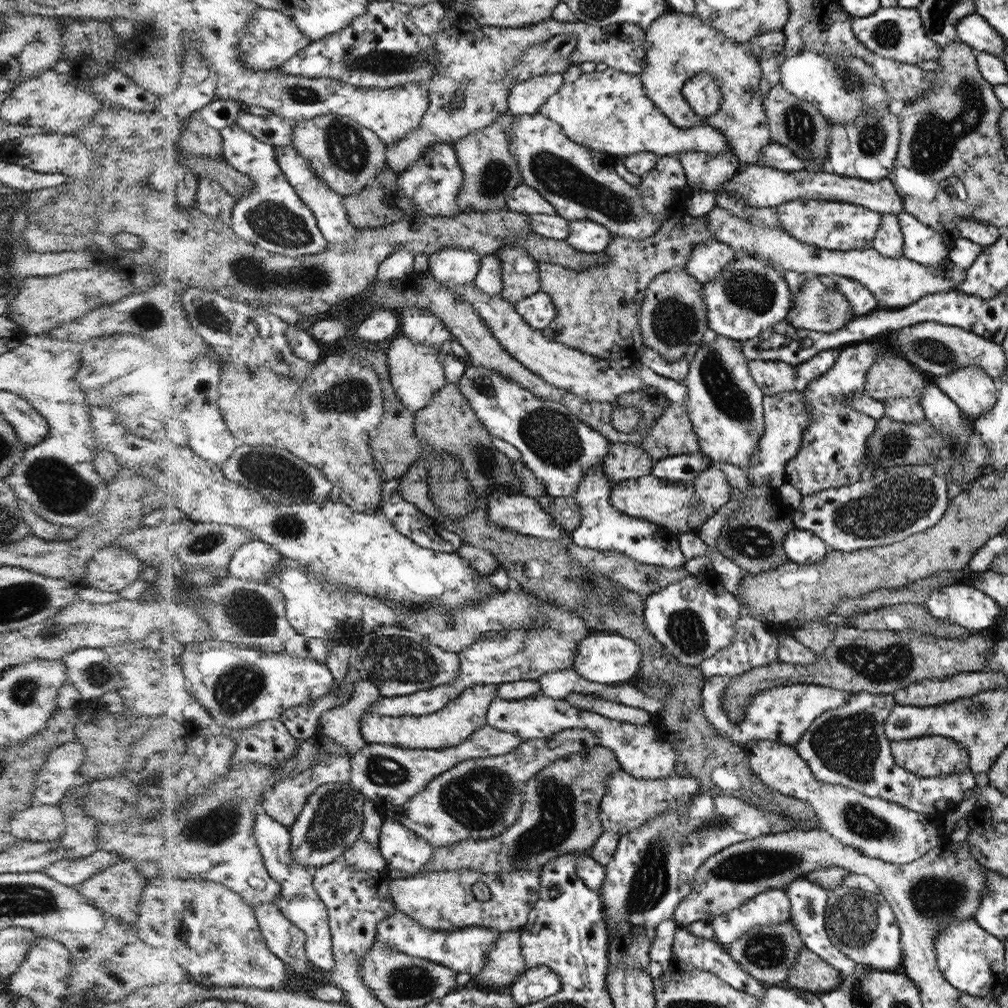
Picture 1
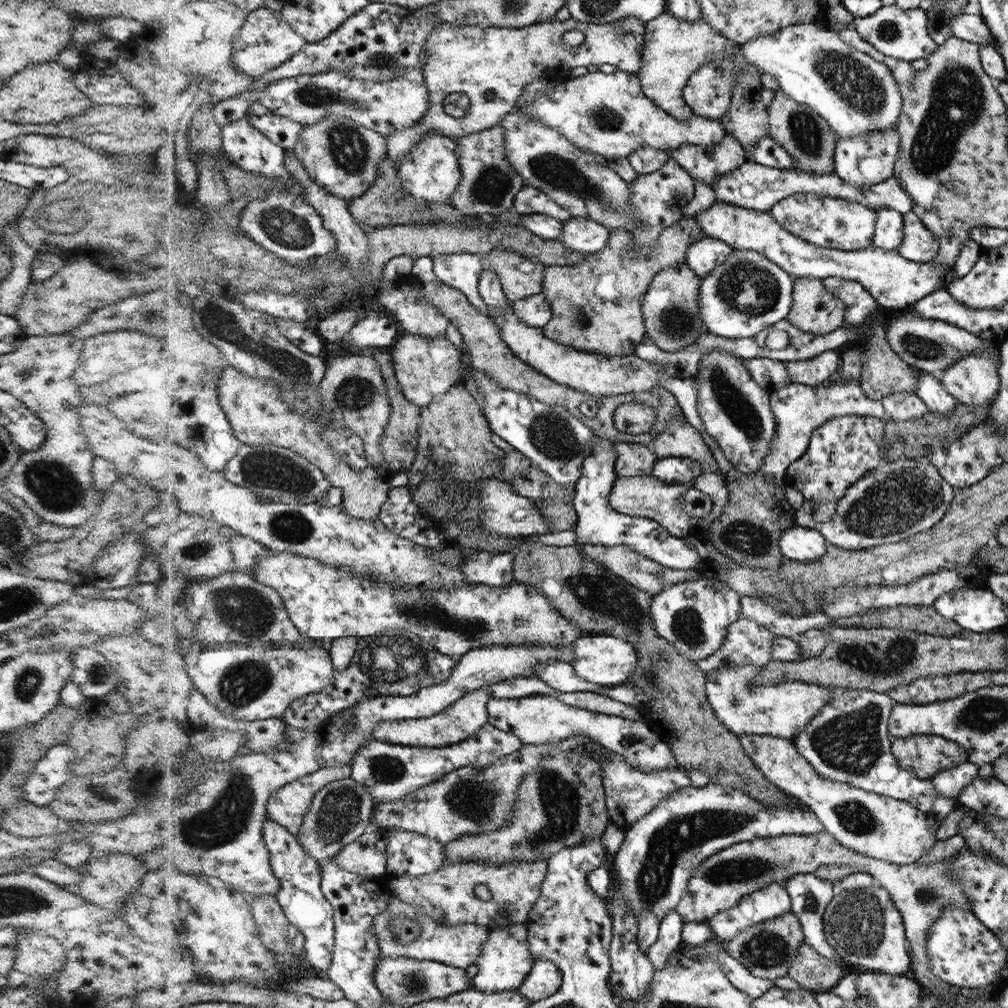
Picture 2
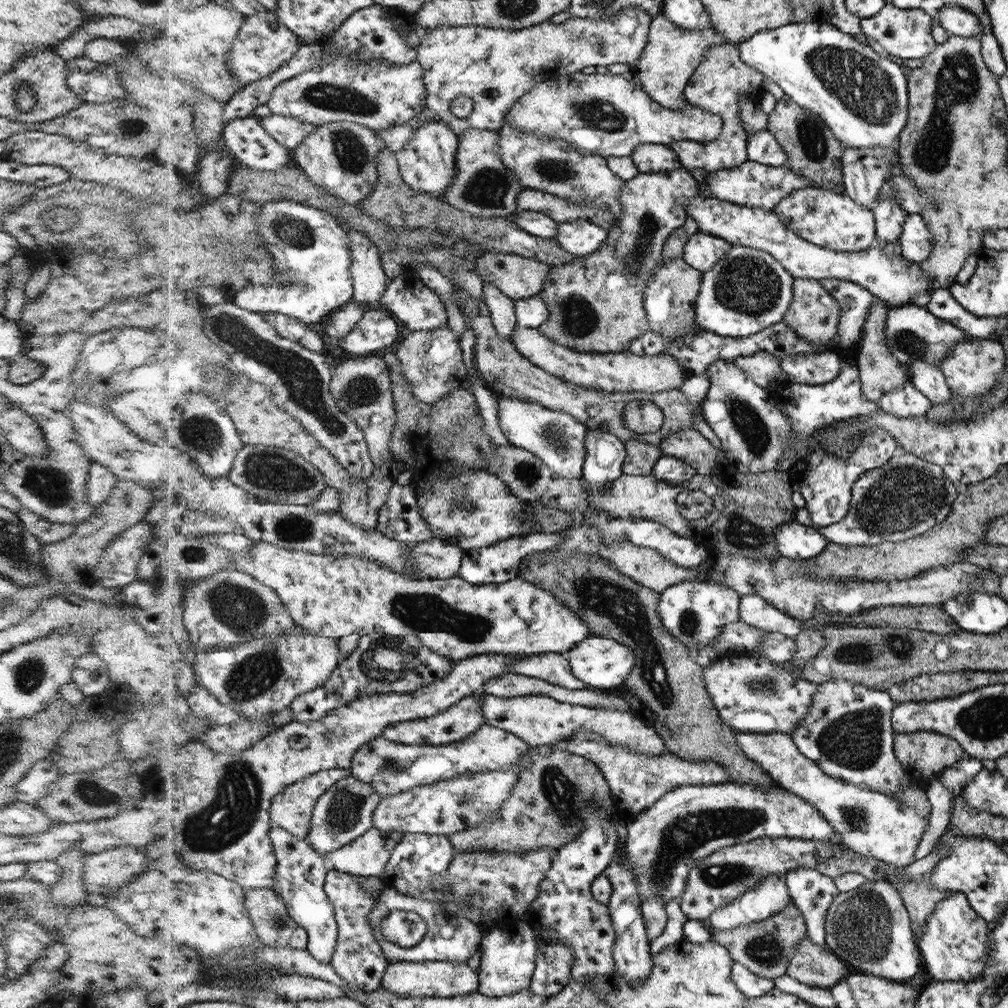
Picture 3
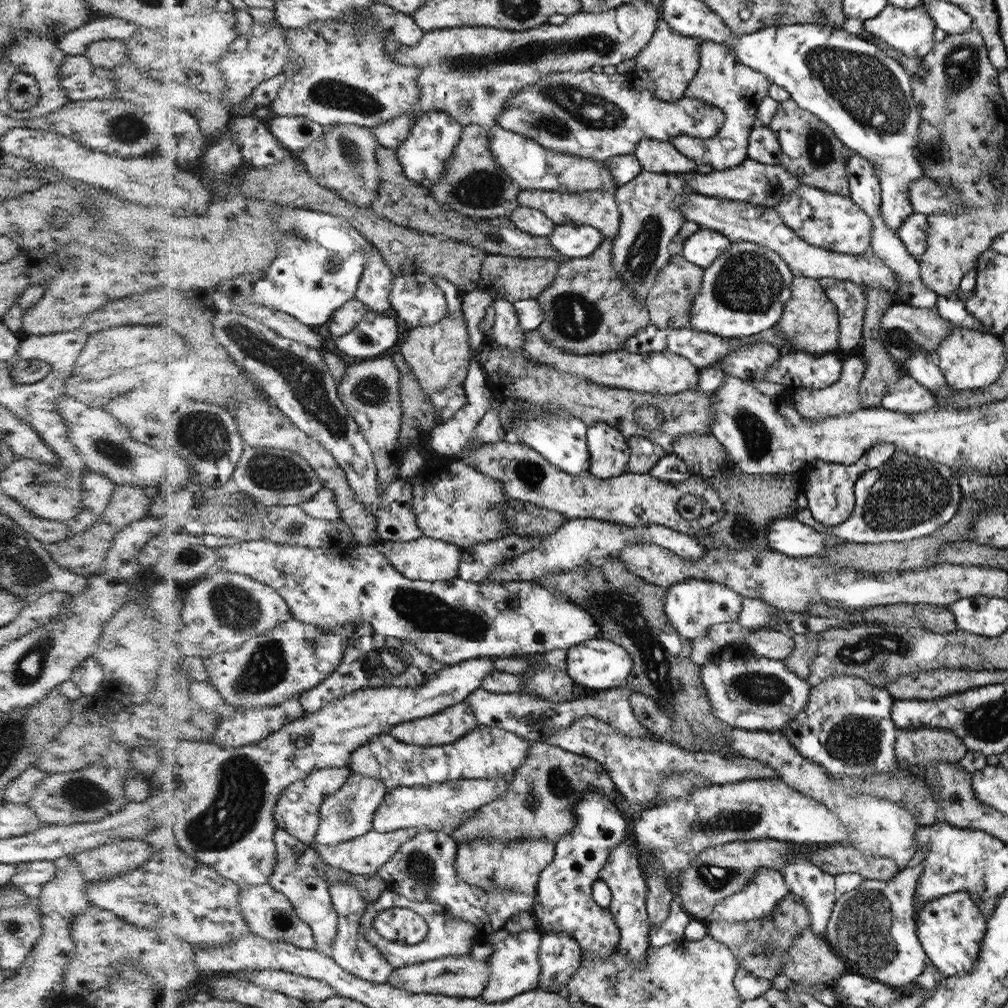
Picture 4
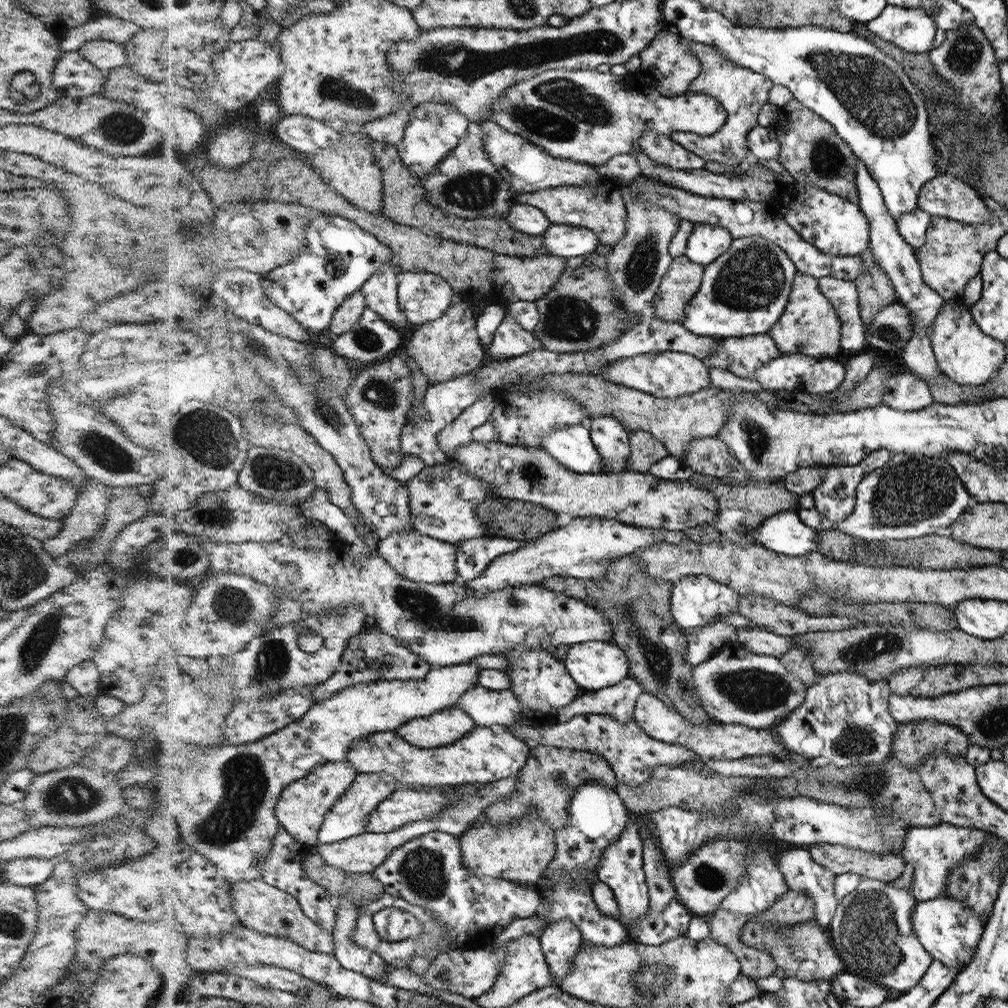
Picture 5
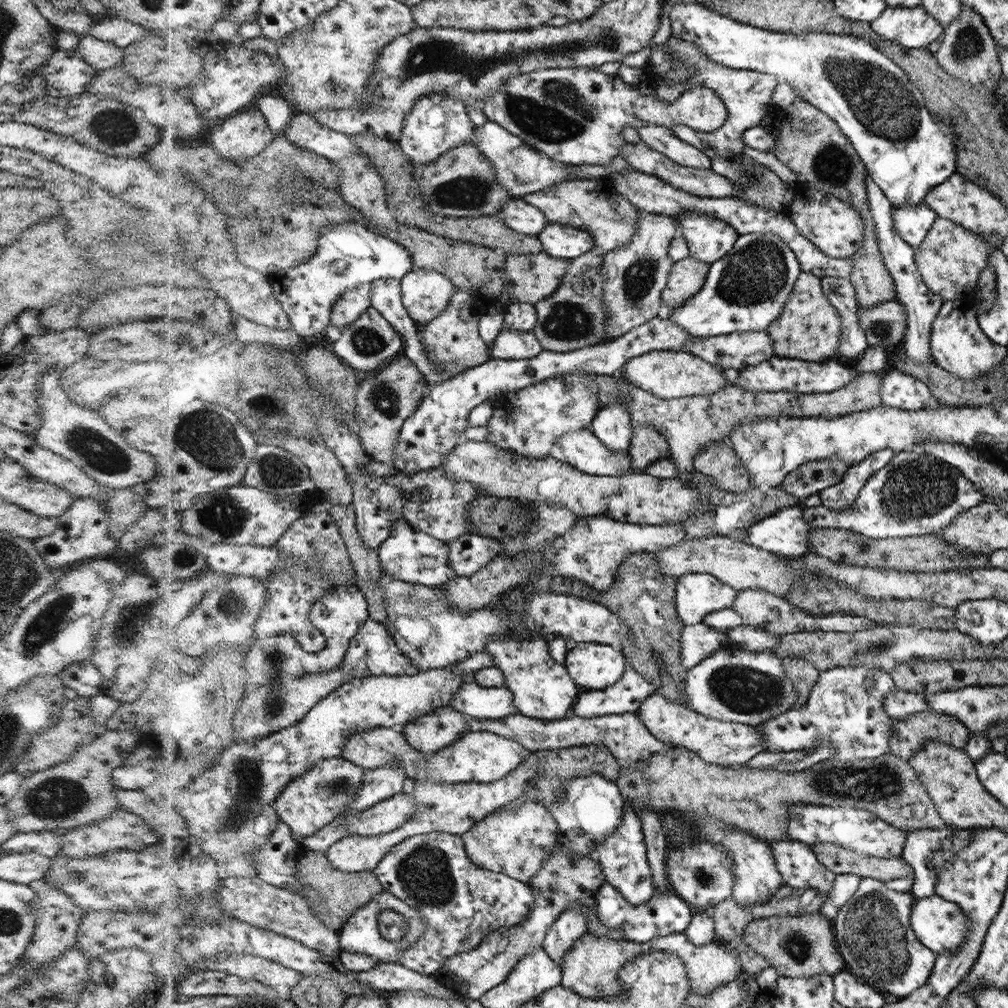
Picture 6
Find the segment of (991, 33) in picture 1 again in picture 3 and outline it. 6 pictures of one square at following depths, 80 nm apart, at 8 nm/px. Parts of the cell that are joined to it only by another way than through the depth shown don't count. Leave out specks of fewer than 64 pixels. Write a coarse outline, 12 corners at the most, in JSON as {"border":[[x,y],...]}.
{"border":[[945,4],[938,16],[949,36],[978,39],[983,26],[968,9]]}

